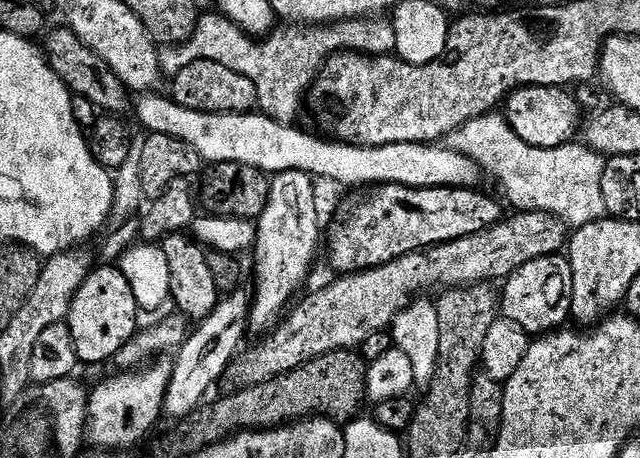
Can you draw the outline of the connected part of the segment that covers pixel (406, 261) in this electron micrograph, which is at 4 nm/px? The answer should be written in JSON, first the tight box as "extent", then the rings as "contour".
{"extent":[220,211,568,393],"contour":[[[543,211],[517,212],[512,215],[512,218],[509,216],[496,226],[473,234],[472,237],[458,238],[456,241],[442,243],[425,251],[414,251],[372,270],[355,272],[350,276],[339,276],[334,283],[308,296],[302,303],[300,301],[289,312],[290,317],[288,315],[268,337],[273,336],[267,344],[262,343],[252,351],[248,349],[236,355],[220,380],[220,387],[223,387],[221,390],[230,393],[243,387],[255,387],[256,384],[264,384],[276,376],[291,372],[292,369],[307,364],[316,357],[330,352],[361,348],[366,339],[374,333],[387,330],[393,324],[395,316],[409,306],[416,296],[429,294],[428,291],[434,287],[440,293],[488,283],[491,282],[490,279],[505,280],[528,261],[540,256],[559,254],[567,243],[568,227],[561,219]]]}

